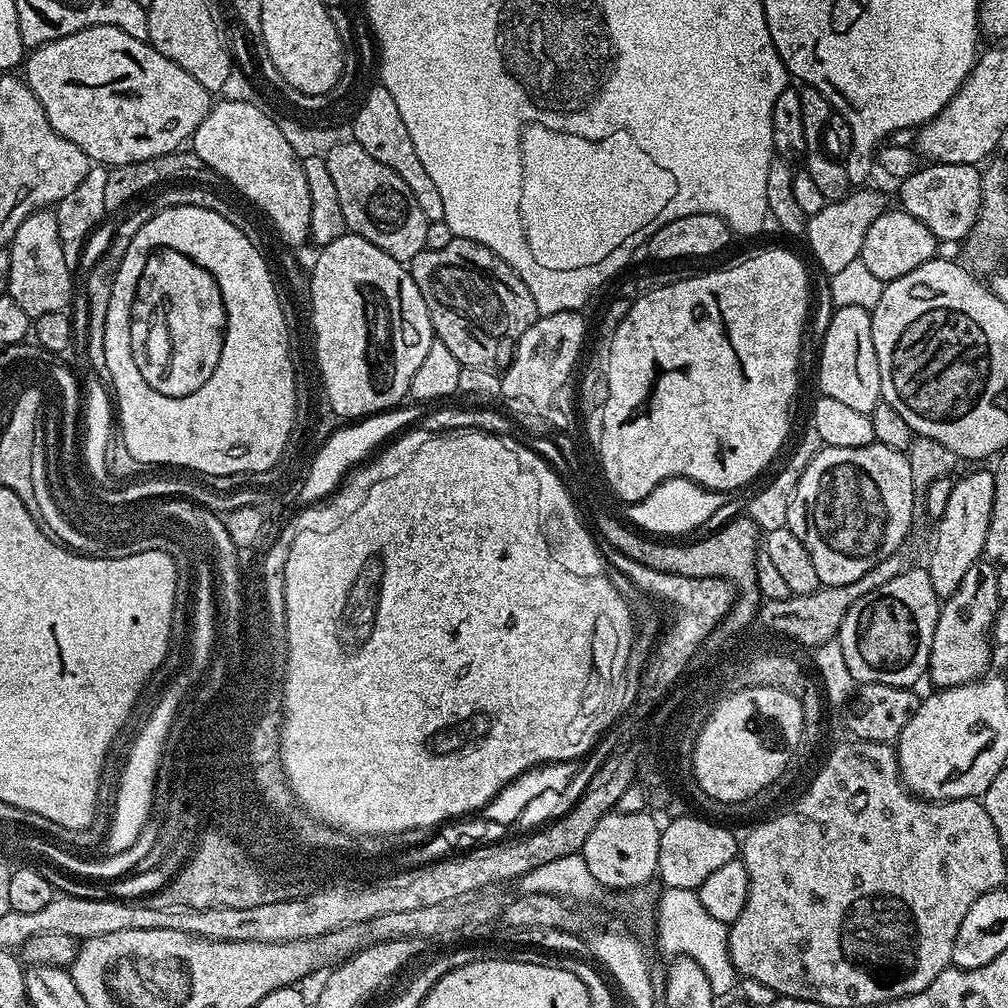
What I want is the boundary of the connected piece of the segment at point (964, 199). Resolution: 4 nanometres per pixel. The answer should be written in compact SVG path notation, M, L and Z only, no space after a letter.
M925 163L917 167L916 172L910 174L910 178L899 181L899 207L918 218L918 222L922 222L922 226L926 226L930 234L936 236L937 241L963 241L971 234L980 213L981 179L981 169L974 164Z

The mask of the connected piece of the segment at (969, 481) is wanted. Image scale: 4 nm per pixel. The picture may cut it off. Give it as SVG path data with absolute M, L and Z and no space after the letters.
M994 471L970 472L953 483L950 502L946 502L946 514L938 517L937 524L940 525L936 528L932 557L926 561L930 586L934 586L937 596L952 596L958 586L962 586L966 570L970 570L970 566L983 557L986 526L990 526L990 510L994 510Z

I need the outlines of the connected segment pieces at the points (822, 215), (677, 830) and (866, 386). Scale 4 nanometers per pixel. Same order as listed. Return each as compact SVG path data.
M869 186L859 190L849 191L843 200L834 200L825 203L818 214L807 217L806 239L820 272L829 277L834 276L838 270L843 270L850 262L860 258L862 241L866 238L866 230L889 207L888 200L880 192L875 192Z
M685 814L667 821L660 829L660 845L658 846L658 880L664 888L690 888L699 889L702 882L706 882L706 878L710 878L710 874L714 874L714 870L719 870L722 866L726 866L726 862L737 859L738 856L738 836L731 832L728 828L723 828L720 824L711 824L708 820L699 820L696 816Z
M842 305L833 311L824 344L819 347L820 389L823 395L835 398L853 410L871 412L882 402L878 354L874 354L872 314L862 306Z

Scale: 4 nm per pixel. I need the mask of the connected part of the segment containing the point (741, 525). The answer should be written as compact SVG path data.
M608 514L608 524L603 524L598 528L599 535L608 532L608 537L619 545L619 549L629 558L634 558L643 566L648 566L652 570L669 572L670 574L689 575L690 578L718 578L726 579L736 590L736 600L732 609L721 619L719 627L713 630L708 636L708 648L720 648L728 636L732 637L732 632L745 635L747 628L751 626L759 617L762 597L758 590L758 570L756 569L756 553L762 548L762 533L759 526L752 519L743 514L738 524L726 528L720 532L720 536L713 536L708 540L708 544L696 544L696 548L682 548L676 545L674 548L656 548L656 538L652 538L649 544L644 544L647 535L640 540L636 540L639 531L635 531L633 536L628 536L626 523L623 528L616 528L612 521L615 515Z

